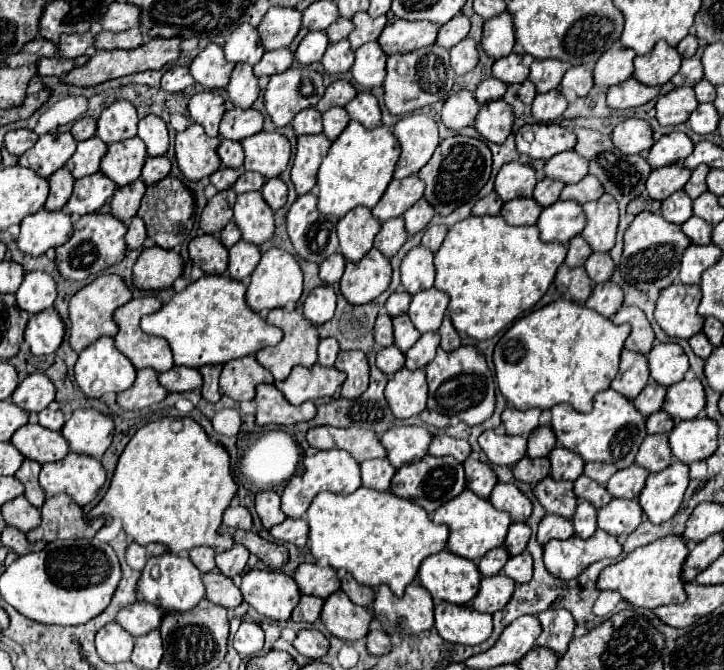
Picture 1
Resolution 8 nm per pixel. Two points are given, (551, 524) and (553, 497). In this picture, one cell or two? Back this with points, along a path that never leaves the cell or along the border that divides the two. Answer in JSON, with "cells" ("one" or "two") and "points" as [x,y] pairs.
{"cells":"two","points":[[546,514],[559,515],[559,517],[572,520]]}

